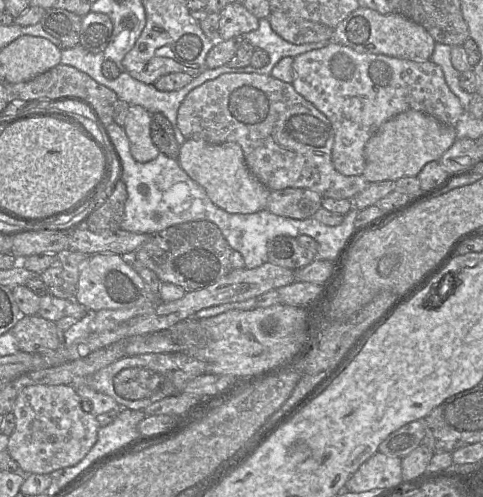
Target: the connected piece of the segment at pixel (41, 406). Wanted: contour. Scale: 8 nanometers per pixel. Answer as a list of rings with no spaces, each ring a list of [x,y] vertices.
[[[32,385],[17,396],[13,408],[16,427],[7,450],[26,474],[51,474],[80,462],[97,441],[100,424],[83,410],[73,385]]]

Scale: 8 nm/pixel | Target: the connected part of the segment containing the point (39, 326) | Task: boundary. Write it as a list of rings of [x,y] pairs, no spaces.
[[[24,315],[10,331],[23,352],[53,352],[62,345],[56,323],[38,315]]]

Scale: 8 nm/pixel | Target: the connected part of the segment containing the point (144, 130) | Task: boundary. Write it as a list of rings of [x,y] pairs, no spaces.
[[[130,105],[123,126],[129,139],[131,155],[137,162],[154,160],[160,153],[151,139],[151,114],[139,105]]]

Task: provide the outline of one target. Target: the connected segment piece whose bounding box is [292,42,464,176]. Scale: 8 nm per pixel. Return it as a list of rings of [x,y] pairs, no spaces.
[[[330,42],[323,48],[293,58],[295,91],[312,103],[331,122],[334,129],[332,162],[345,176],[362,175],[364,148],[370,137],[387,120],[415,110],[455,126],[464,110],[450,90],[440,66],[432,60],[413,61],[383,54],[361,53],[351,47]]]

